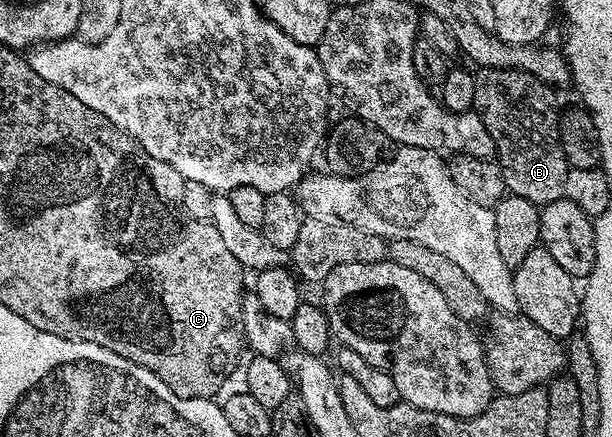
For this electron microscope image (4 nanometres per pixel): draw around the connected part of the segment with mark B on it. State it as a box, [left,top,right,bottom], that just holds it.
[472,69,569,206]

